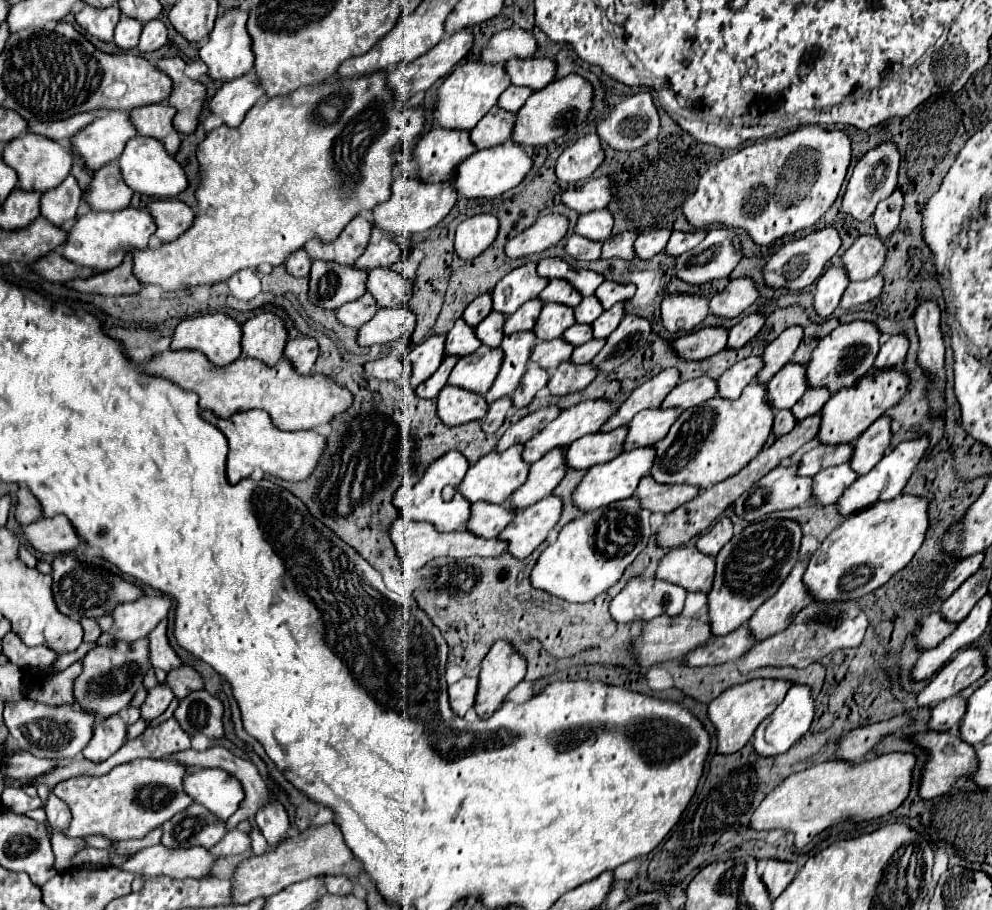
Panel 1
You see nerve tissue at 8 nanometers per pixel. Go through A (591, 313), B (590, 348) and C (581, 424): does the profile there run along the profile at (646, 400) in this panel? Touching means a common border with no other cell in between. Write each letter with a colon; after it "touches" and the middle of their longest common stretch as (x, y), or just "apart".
A: apart
B: apart
C: touches (609, 418)

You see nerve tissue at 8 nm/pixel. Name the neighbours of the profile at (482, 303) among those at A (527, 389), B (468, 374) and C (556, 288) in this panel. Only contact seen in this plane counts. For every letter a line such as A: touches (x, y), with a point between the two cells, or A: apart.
A: apart
B: apart
C: apart

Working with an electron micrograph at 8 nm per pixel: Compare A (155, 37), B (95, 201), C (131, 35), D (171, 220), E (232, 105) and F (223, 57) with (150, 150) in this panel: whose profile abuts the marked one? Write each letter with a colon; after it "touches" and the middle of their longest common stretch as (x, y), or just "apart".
A: apart
B: touches (123, 179)
C: apart
D: touches (165, 197)
E: apart
F: apart

